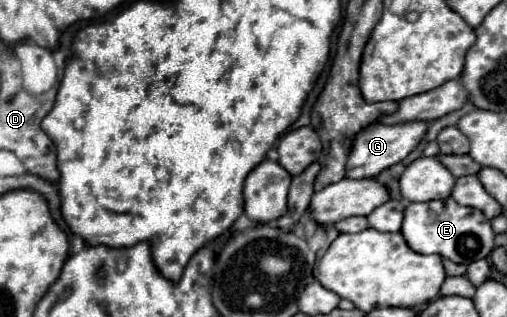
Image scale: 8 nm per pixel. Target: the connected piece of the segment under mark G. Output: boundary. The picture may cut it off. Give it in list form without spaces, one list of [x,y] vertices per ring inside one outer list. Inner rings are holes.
[[[411,120],[411,122],[401,122],[401,124],[383,124],[383,122],[375,122],[365,126],[353,140],[351,146],[351,154],[347,160],[347,176],[349,178],[373,178],[377,176],[381,170],[401,162],[423,138],[423,134],[427,132],[427,122],[423,120]]]

